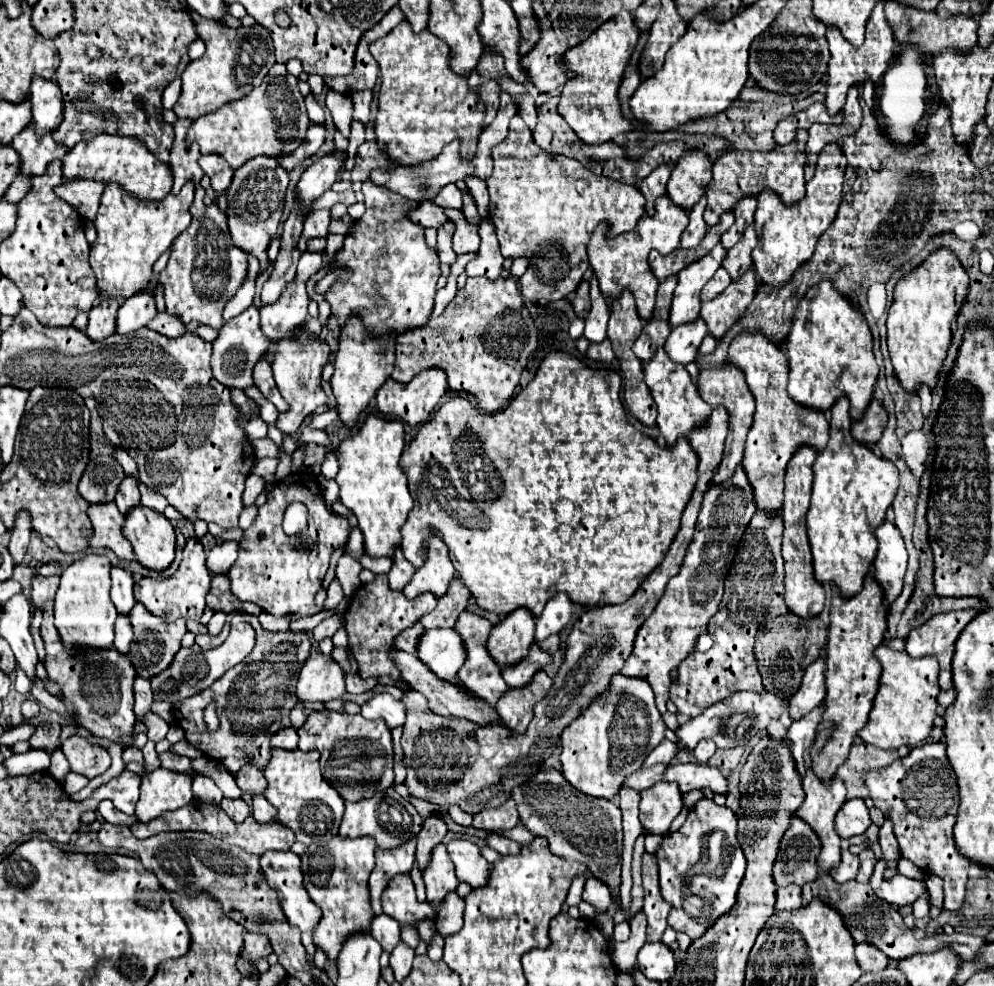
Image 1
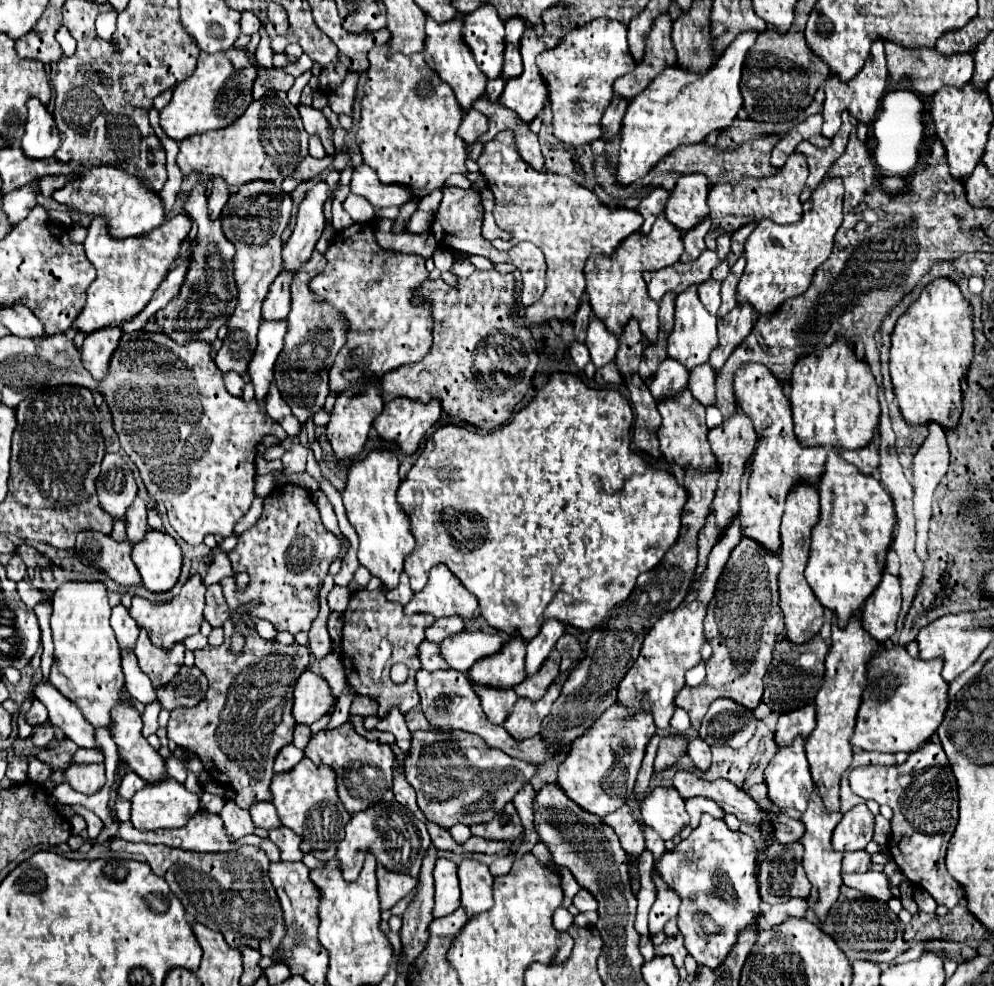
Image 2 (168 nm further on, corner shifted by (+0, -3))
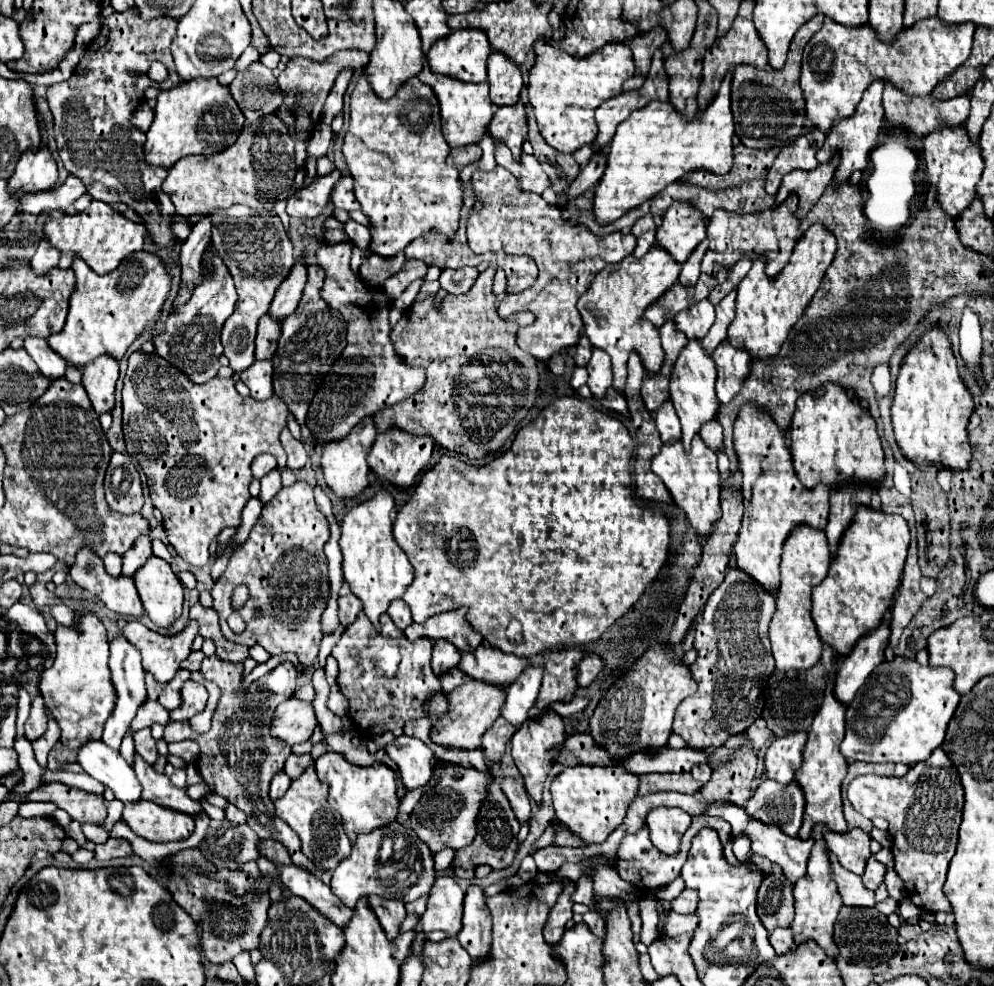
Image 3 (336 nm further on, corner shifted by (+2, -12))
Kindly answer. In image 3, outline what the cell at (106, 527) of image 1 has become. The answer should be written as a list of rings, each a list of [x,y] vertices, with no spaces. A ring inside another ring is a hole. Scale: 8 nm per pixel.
[[[82,549],[78,553],[76,563],[70,569],[70,577],[76,585],[96,595],[110,611],[132,615],[136,619],[144,615],[144,607],[136,593],[134,581],[130,577],[110,577],[104,571],[102,559],[96,557],[96,553],[90,549]]]

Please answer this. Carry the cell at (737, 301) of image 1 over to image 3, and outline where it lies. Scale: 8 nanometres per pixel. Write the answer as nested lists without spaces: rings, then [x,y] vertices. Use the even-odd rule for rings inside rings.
[[[722,341],[712,353],[712,359],[718,369],[718,379],[716,379],[718,401],[726,405],[740,393],[750,371],[750,357],[748,353],[740,353],[738,349],[732,349],[728,341]]]

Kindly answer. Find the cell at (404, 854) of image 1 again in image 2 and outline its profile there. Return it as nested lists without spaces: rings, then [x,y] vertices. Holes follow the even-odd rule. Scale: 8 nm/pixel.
[[[378,864],[376,868],[378,876],[378,896],[380,896],[380,908],[390,910],[400,898],[408,896],[414,890],[414,876],[408,872],[394,872]]]

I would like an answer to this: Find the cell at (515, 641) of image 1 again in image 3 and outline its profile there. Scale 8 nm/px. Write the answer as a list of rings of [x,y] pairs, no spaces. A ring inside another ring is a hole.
[[[466,681],[448,693],[448,715],[432,721],[430,739],[436,745],[446,749],[478,749],[482,735],[500,715],[500,705],[504,703],[504,689],[492,689],[492,685],[484,685],[482,681]]]

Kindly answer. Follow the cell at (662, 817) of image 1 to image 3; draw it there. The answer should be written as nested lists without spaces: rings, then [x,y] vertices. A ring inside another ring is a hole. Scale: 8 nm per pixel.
[[[656,807],[646,817],[652,843],[666,855],[678,853],[680,839],[690,827],[690,821],[692,817],[678,807]]]

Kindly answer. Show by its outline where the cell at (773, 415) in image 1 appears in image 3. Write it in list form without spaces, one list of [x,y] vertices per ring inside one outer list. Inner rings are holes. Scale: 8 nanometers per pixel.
[[[744,405],[740,409],[734,423],[734,447],[742,472],[745,506],[742,529],[734,545],[736,565],[758,585],[768,589],[768,593],[776,593],[780,587],[780,557],[784,541],[798,525],[808,525],[814,529],[826,527],[830,491],[824,487],[808,491],[804,485],[800,485],[800,479],[792,469],[792,457],[786,447],[784,433],[778,431],[776,423],[766,411],[754,405]]]

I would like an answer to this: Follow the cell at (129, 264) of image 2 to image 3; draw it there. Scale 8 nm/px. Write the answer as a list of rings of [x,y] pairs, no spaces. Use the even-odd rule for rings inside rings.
[[[144,251],[132,253],[130,259],[124,259],[120,267],[104,277],[96,277],[80,259],[74,259],[72,271],[76,273],[76,287],[70,297],[68,317],[64,329],[46,339],[48,345],[62,355],[66,363],[78,369],[100,355],[110,355],[120,361],[132,341],[158,321],[170,293],[170,275],[158,257]]]

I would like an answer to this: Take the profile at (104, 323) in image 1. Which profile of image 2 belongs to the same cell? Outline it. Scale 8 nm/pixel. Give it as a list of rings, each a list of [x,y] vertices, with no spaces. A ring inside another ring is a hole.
[[[106,326],[86,336],[82,346],[82,362],[96,380],[102,380],[106,376],[110,356],[118,346],[120,336],[122,336],[122,328],[118,326]]]

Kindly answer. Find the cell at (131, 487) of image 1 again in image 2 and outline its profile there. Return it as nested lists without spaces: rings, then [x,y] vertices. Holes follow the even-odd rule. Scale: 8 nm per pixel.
[[[136,496],[134,504],[126,510],[126,532],[128,532],[128,540],[132,544],[136,544],[148,530],[148,524],[146,524],[146,504],[140,496]]]

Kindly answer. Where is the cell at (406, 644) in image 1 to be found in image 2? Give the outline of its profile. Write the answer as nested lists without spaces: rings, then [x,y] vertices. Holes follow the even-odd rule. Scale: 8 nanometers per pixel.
[[[424,640],[420,646],[418,646],[418,658],[422,662],[422,668],[424,670],[440,670],[440,668],[446,668],[446,664],[442,664],[440,656],[438,656],[438,644],[432,644],[428,640]]]

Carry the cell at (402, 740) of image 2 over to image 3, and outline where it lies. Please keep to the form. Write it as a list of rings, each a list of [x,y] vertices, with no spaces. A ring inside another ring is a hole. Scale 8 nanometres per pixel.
[[[400,735],[400,737],[396,737],[396,741],[392,745],[386,747],[386,753],[396,763],[406,791],[424,787],[432,779],[434,753],[420,739]]]

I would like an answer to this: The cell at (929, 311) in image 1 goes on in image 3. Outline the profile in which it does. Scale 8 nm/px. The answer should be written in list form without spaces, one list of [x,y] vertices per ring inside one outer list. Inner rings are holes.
[[[932,327],[924,337],[908,351],[904,363],[900,367],[900,375],[896,381],[896,395],[892,403],[892,423],[894,423],[894,437],[898,447],[902,449],[908,461],[916,461],[918,465],[936,465],[952,471],[968,469],[972,459],[972,447],[968,443],[968,419],[974,411],[974,401],[970,391],[960,379],[960,371],[956,365],[956,357],[950,349],[950,341],[940,331],[940,327]]]

